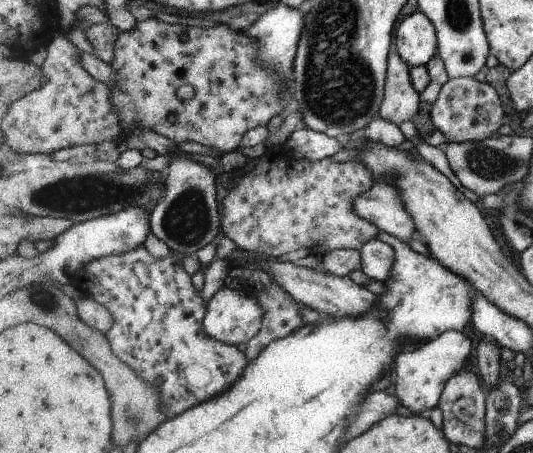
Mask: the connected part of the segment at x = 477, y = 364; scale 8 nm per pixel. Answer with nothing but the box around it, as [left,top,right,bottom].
[474,340,500,389]

